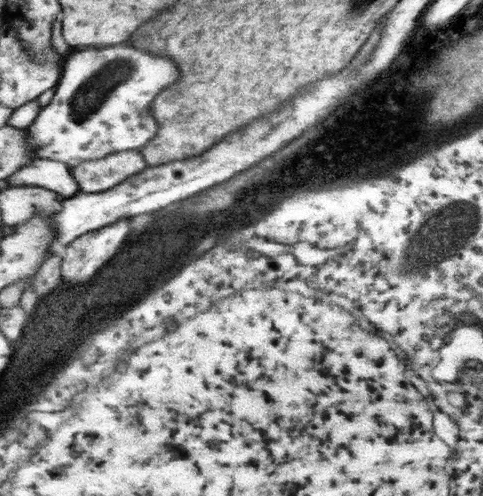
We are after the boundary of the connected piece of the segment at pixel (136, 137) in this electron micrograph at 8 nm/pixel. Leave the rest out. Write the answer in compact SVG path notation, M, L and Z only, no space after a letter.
M122 44L122 46L112 46L112 48L88 48L88 50L84 50L84 48L78 50L78 48L76 48L72 50L72 54L69 53L66 57L64 74L62 75L60 84L57 86L56 97L52 100L50 106L42 108L35 122L27 128L27 130L30 130L29 134L27 134L27 140L31 140L36 149L36 159L48 158L50 160L60 160L60 162L66 162L66 164L74 168L86 161L102 160L124 151L146 148L146 145L150 144L152 138L158 134L158 128L160 128L158 122L156 122L156 118L152 116L152 106L154 105L152 102L154 102L154 98L156 98L162 90L166 90L168 86L172 86L178 78L180 78L180 70L178 70L178 66L176 66L174 60L162 58L162 56L154 56L154 54L146 54L144 50L134 46Z

